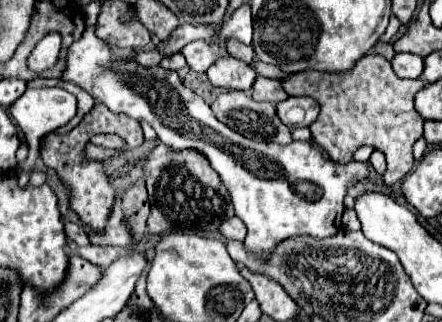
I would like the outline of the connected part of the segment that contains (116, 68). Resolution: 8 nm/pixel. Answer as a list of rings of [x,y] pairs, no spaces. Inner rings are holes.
[[[86,28],[84,36],[68,48],[62,80],[78,84],[114,114],[146,120],[156,130],[158,138],[172,150],[192,148],[202,152],[226,186],[236,216],[248,228],[244,240],[246,250],[256,254],[268,254],[278,240],[288,236],[312,234],[316,238],[326,238],[336,234],[344,212],[342,200],[346,186],[368,174],[364,162],[336,164],[324,158],[320,148],[312,142],[292,142],[282,146],[244,138],[216,120],[204,98],[186,88],[176,72],[162,66],[144,68],[130,56],[116,56],[110,44],[94,34],[94,28]],[[300,182],[320,186],[322,194],[316,200],[304,198],[296,190]]]

